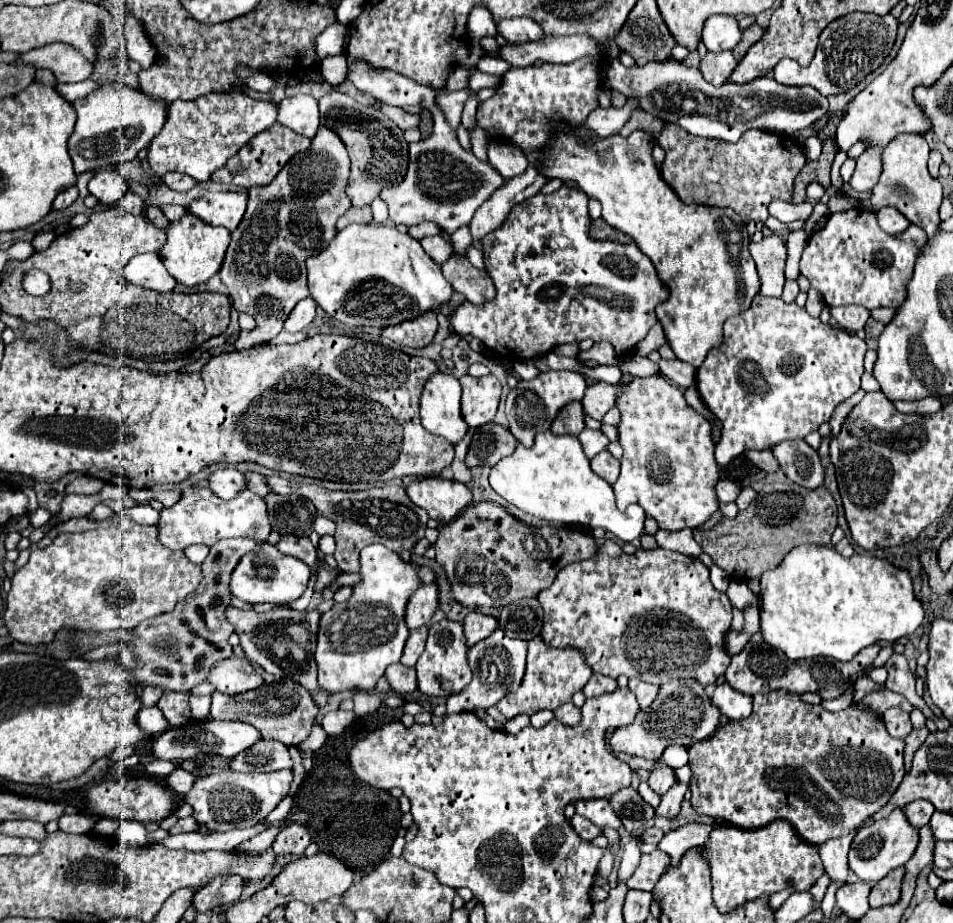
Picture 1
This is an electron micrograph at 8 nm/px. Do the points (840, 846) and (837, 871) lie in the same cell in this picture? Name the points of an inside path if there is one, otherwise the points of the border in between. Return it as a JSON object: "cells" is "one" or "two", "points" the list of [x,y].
{"cells":"one","points":[[840,859]]}

